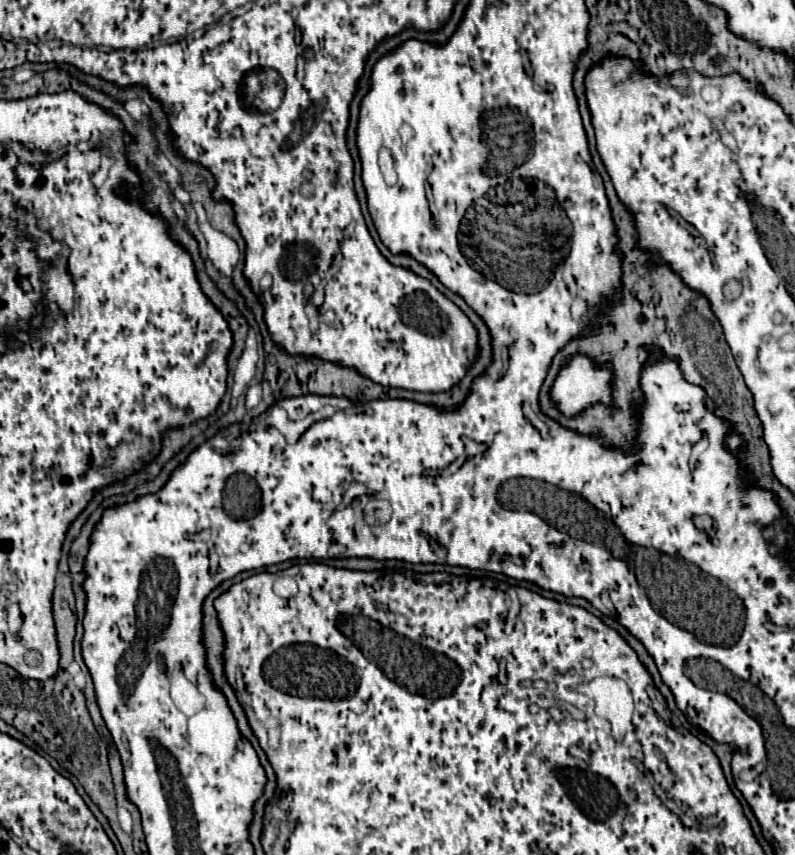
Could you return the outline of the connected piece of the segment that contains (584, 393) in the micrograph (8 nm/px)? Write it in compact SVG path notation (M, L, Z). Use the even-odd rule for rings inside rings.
M575 355L555 379L551 397L567 417L599 401L611 403L611 369L597 369L589 357Z

